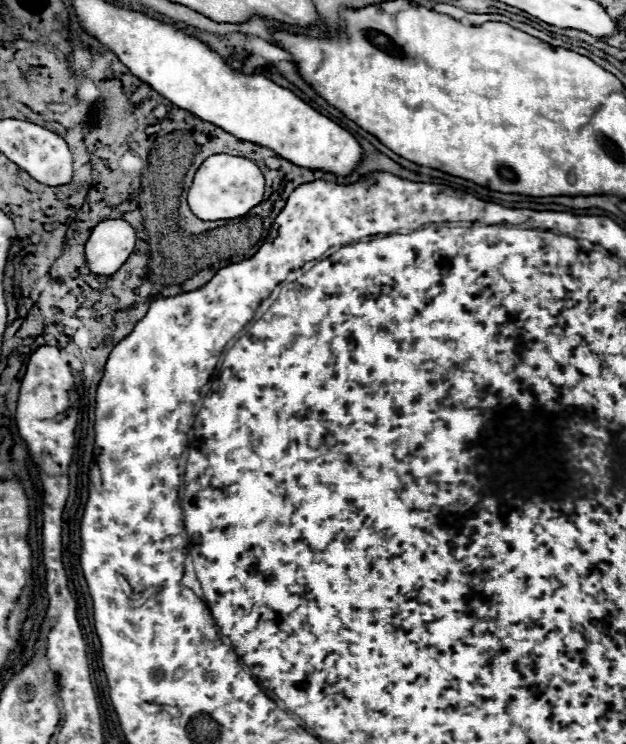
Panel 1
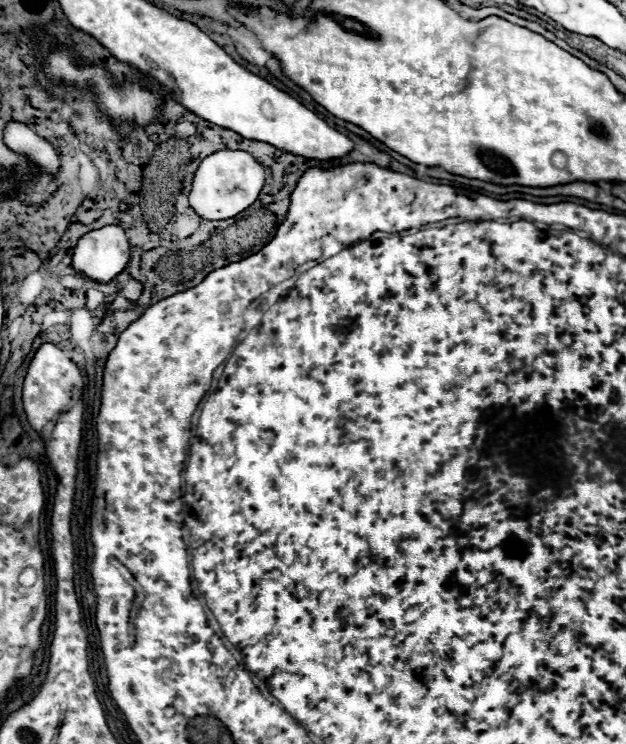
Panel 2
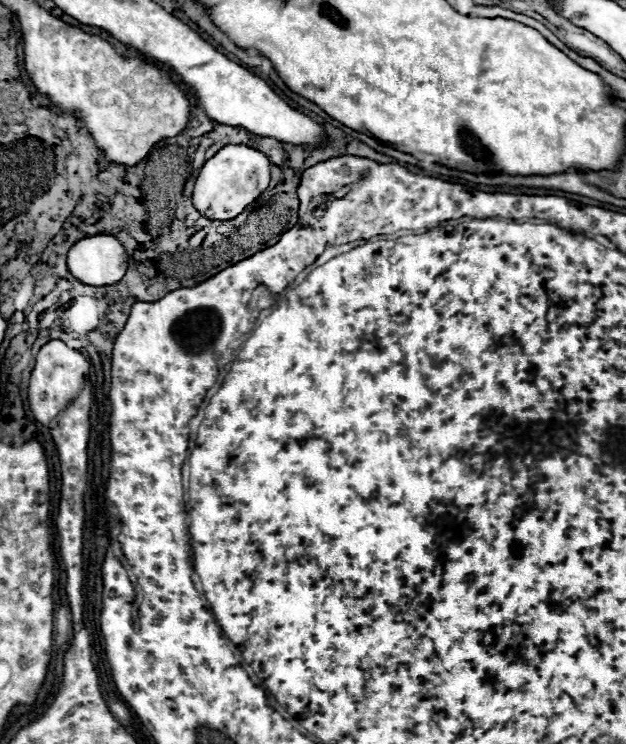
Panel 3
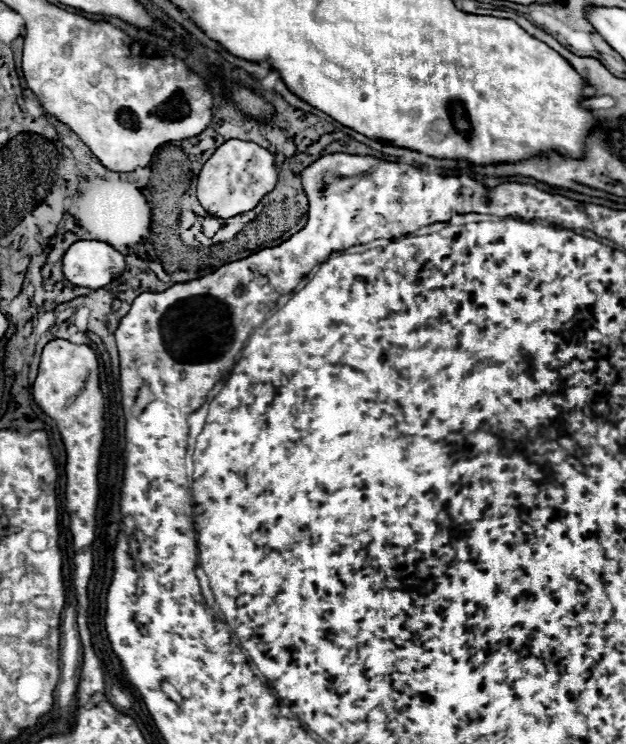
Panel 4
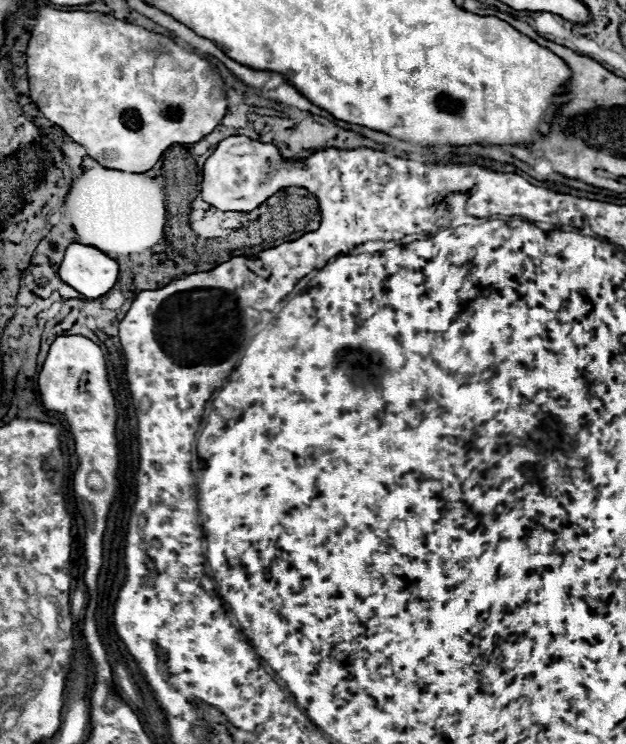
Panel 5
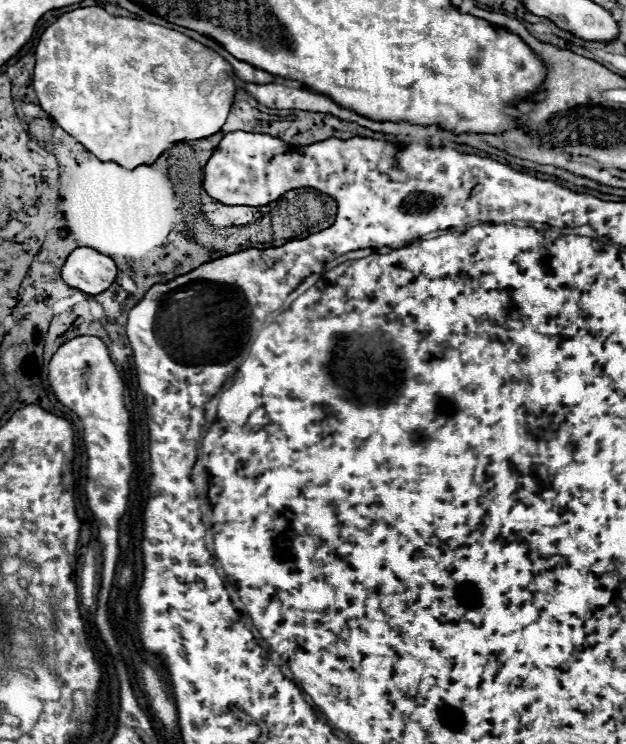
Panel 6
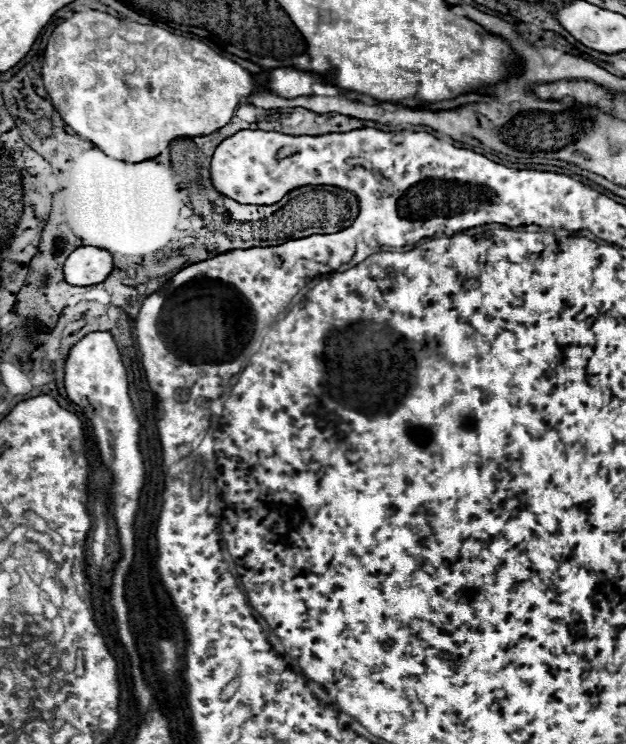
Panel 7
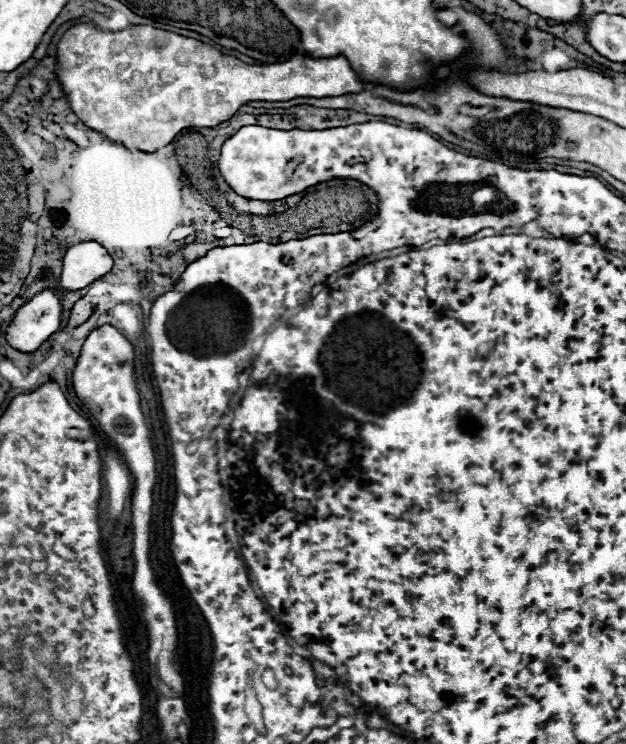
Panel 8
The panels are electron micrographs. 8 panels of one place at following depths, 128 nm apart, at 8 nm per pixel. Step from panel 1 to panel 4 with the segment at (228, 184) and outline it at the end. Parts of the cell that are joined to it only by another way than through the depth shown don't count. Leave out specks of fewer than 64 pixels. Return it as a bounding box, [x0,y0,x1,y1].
[196,138,278,218]

